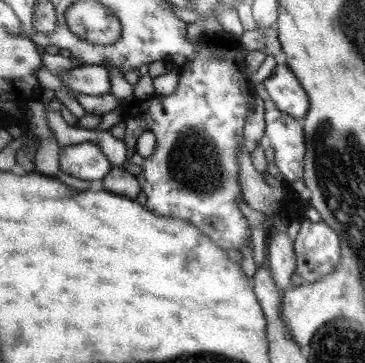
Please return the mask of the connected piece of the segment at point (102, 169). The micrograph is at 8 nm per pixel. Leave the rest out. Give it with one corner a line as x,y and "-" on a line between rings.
91,141
62,147
59,166
59,172
90,182
103,180
112,168
106,155

